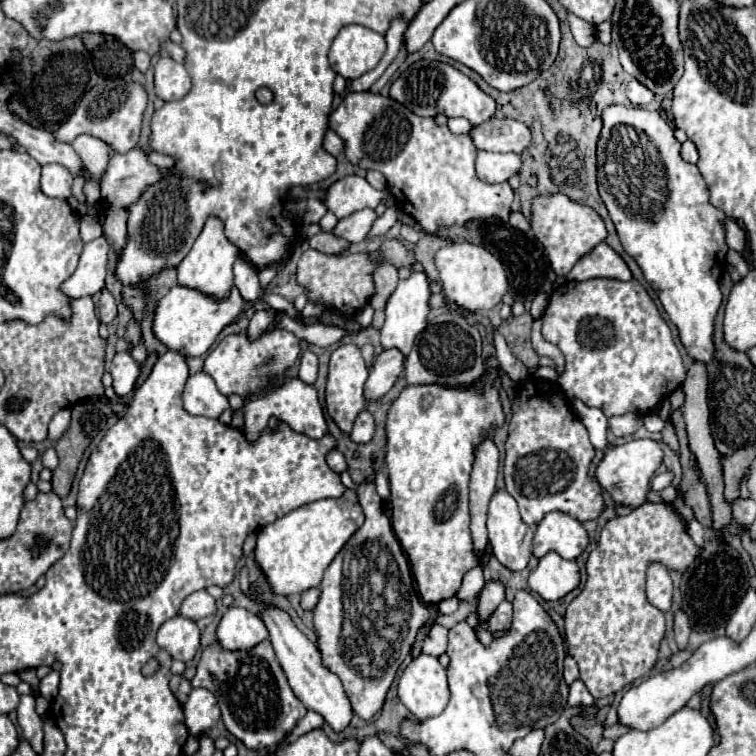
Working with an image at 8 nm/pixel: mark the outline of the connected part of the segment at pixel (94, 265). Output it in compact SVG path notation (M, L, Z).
M105 237L85 243L75 273L69 279L65 279L59 287L61 293L65 293L71 299L99 293L105 287L107 251L109 251L109 245Z

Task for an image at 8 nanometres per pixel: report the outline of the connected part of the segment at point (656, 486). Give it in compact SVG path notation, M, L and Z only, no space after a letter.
M665 469L665 471L661 471L661 473L657 473L657 475L653 477L651 489L653 489L653 491L661 491L661 489L669 487L671 481L673 481L673 473L671 473L669 469Z

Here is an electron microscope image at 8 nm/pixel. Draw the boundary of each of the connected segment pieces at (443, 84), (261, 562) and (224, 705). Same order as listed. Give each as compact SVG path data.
M421 59L409 65L391 85L389 97L405 105L409 111L421 117L465 117L471 125L481 125L483 121L491 119L495 113L495 101L483 93L467 75L457 71L455 67L439 61Z
M347 489L339 499L307 503L257 533L255 563L275 595L289 597L303 593L311 587L319 587L323 571L359 525L363 525L363 511L359 509L359 501L351 489Z
M213 641L203 649L191 685L209 689L217 697L227 731L243 741L247 749L273 749L285 733L289 733L285 725L297 725L297 721L307 713L305 705L291 693L287 677L269 641L261 641L255 647L255 653L227 651L219 641Z

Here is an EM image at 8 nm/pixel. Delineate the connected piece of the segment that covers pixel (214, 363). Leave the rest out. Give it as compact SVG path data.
M273 331L273 333L263 333L257 341L249 341L245 333L239 335L229 335L225 337L205 359L203 371L209 373L217 389L223 395L237 393L241 397L245 395L261 395L263 389L271 387L275 381L281 381L287 375L287 369L299 359L301 347L299 339L289 333L289 331Z

